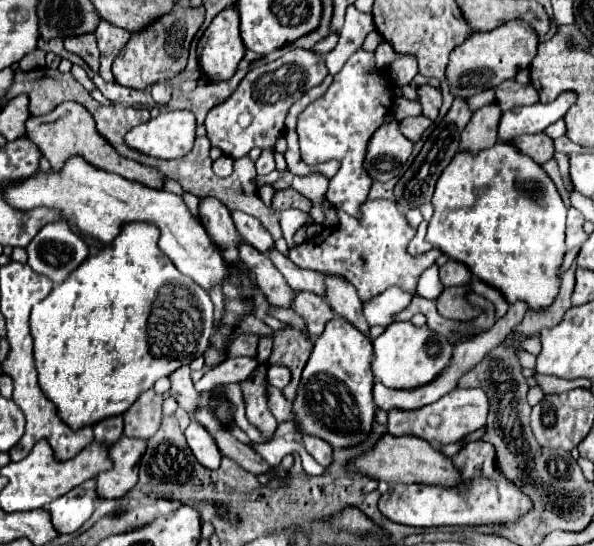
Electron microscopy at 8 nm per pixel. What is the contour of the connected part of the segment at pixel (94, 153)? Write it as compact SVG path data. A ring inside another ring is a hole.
M76 104L74 112L62 116L56 122L50 122L50 124L44 122L42 118L28 118L28 122L26 122L26 136L32 142L36 142L40 152L48 158L52 170L62 170L64 162L70 156L82 156L88 164L92 164L92 166L96 166L100 170L106 170L106 172L116 172L116 174L120 174L126 180L140 182L140 184L150 186L154 190L162 190L162 186L164 186L164 176L156 168L148 168L148 166L142 166L142 164L138 164L134 160L118 156L116 150L100 134L96 134L96 128L92 124L92 116L88 116L88 110L84 110L84 106Z

